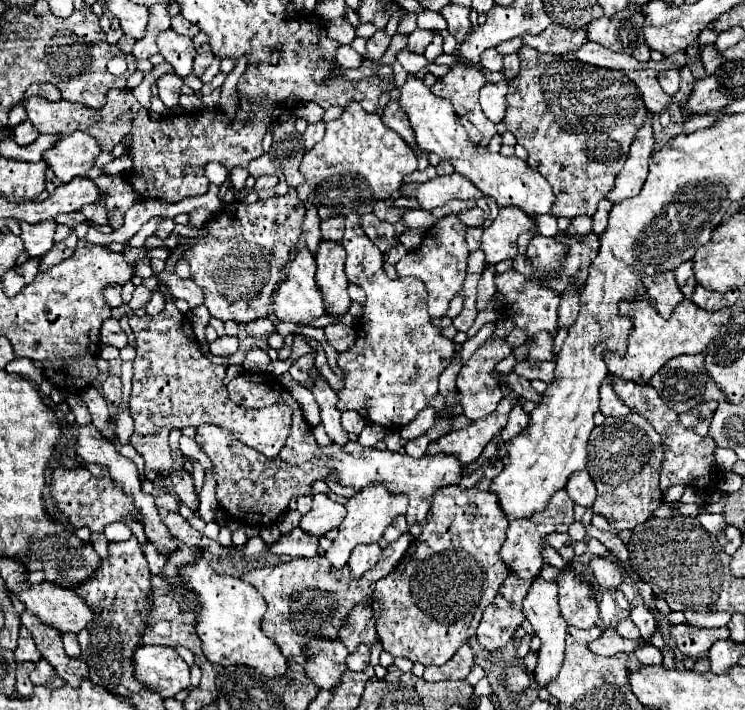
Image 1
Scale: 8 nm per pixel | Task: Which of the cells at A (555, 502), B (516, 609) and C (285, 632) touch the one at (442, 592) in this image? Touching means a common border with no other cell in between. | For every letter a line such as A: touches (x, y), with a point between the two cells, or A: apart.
A: touches (501, 548)
B: touches (490, 603)
C: touches (391, 570)

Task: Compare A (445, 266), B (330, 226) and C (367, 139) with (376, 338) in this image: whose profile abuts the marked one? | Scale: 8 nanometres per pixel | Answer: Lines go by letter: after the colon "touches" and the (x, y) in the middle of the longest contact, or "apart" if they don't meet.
A: touches (425, 289)
B: touches (344, 229)
C: touches (352, 213)

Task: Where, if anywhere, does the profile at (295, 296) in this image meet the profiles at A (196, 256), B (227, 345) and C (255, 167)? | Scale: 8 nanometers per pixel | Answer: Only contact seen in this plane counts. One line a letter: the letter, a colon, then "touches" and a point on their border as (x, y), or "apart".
A: touches (286, 267)
B: apart
C: apart

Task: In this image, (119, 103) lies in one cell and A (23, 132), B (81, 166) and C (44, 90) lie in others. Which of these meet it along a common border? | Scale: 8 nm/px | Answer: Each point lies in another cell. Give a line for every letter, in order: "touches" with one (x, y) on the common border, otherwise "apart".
A: touches (33, 125)
B: touches (87, 133)
C: touches (43, 97)

